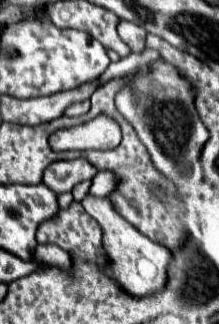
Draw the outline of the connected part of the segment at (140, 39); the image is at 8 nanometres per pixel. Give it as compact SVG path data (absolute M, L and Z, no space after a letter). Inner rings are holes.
M122 20L118 24L118 34L130 46L130 52L136 52L136 54L144 52L144 48L146 48L146 30L144 28L138 28L136 24Z

